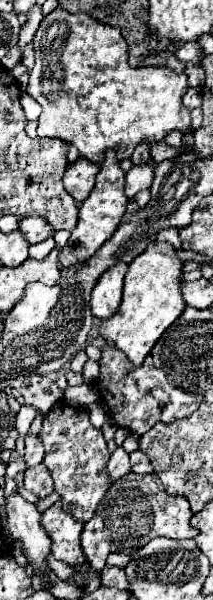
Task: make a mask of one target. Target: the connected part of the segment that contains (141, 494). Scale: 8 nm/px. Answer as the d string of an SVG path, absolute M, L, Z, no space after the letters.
M128 473L114 481L98 505L94 517L84 523L82 549L94 571L102 571L108 553L134 553L154 537L168 539L194 539L196 531L190 527L192 509L184 497L172 497L162 487L156 473L138 475Z

